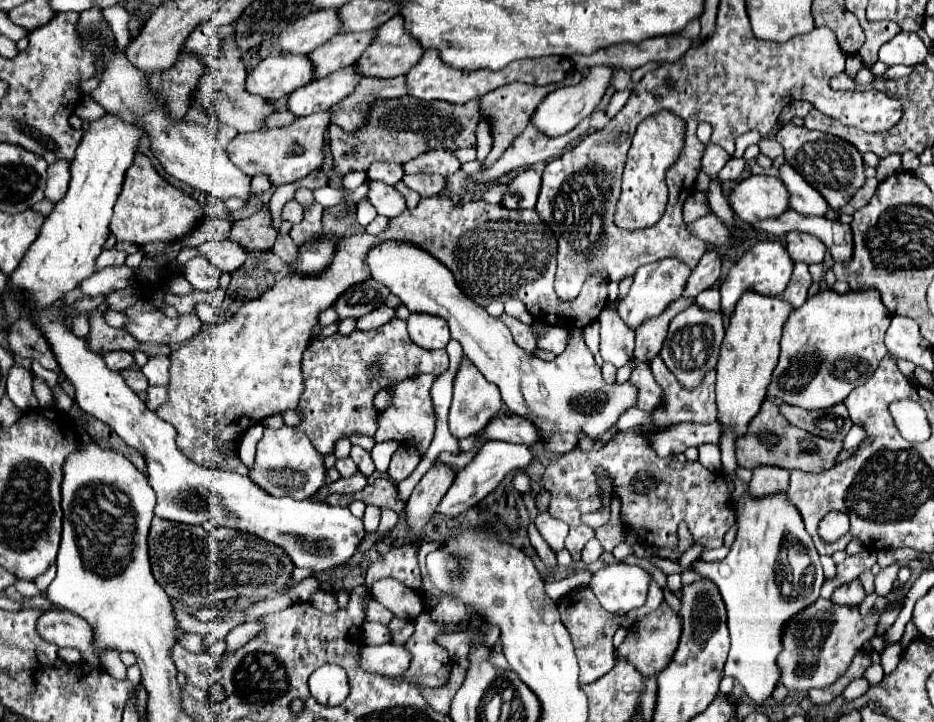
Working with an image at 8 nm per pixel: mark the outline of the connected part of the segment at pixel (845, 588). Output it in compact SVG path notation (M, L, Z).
M852 581L852 583L842 585L834 591L832 603L836 603L836 605L860 605L864 597L866 597L866 593L864 593L860 581Z

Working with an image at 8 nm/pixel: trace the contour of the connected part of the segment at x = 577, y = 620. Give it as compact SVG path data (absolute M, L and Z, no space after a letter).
M576 589L568 595L564 595L558 601L558 609L560 609L560 617L562 623L568 631L572 631L572 643L576 647L576 657L580 663L580 683L594 683L596 679L600 679L602 675L606 675L612 667L614 667L614 645L612 645L612 637L618 629L616 625L616 617L612 613L606 613L602 609L602 605L598 605L598 599L594 597L594 593L590 593L590 589Z

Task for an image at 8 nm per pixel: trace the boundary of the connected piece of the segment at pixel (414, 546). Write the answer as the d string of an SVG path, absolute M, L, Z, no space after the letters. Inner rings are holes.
M408 543L402 547L394 547L386 555L378 557L374 563L370 563L368 573L366 573L366 585L368 589L382 577L394 577L406 587L416 591L416 579L420 577L418 569L418 543Z

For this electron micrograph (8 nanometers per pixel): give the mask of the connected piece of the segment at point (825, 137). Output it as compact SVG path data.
M786 123L778 135L776 141L784 147L784 159L790 163L824 199L832 209L842 209L854 193L864 185L864 163L862 155L854 145L848 145L848 141L842 141L838 137L830 137L828 133L808 131L806 127L796 127L794 123Z

